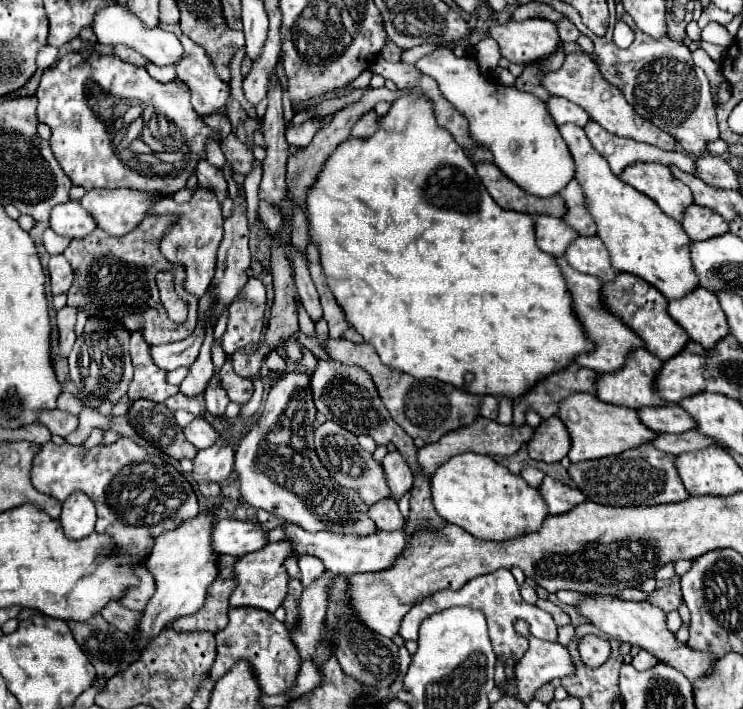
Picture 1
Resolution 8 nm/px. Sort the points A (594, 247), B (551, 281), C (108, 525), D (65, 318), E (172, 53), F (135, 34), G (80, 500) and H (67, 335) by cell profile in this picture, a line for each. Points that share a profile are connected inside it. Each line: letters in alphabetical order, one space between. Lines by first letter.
A
B
C
D H
E F
G

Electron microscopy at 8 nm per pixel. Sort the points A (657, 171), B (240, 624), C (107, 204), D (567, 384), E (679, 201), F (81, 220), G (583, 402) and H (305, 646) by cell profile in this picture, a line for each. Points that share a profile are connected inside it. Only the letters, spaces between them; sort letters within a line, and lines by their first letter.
A E
B
C
D
F
G
H

